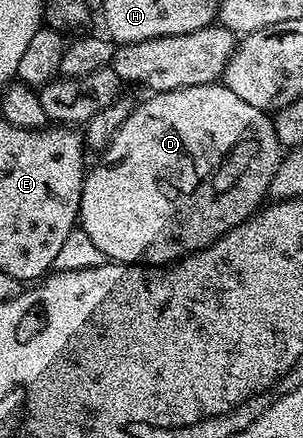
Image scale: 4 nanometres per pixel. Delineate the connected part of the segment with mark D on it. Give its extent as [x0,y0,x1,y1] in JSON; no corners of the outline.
[79,82,283,266]

